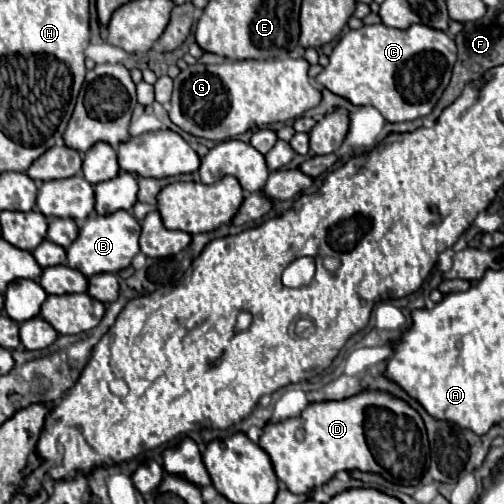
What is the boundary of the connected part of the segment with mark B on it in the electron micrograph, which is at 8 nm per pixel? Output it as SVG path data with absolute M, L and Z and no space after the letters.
M120 210L108 216L90 216L82 224L80 236L76 238L76 242L72 242L72 246L66 250L68 266L74 270L80 270L86 278L96 274L106 274L106 272L116 274L128 268L132 264L132 258L140 254L138 238L140 238L140 224L130 212Z

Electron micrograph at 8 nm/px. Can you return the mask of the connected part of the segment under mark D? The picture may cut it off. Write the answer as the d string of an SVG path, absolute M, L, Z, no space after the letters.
M360 392L358 396L352 396L352 398L346 398L346 400L340 400L340 402L308 404L306 410L300 414L300 418L290 418L290 420L278 422L278 424L266 424L264 434L260 436L260 442L258 442L258 444L260 444L260 448L266 450L266 454L270 456L278 480L284 482L286 488L288 488L292 494L308 494L308 492L312 492L314 488L324 486L328 480L332 480L332 478L334 478L338 472L342 472L342 470L346 470L346 472L352 472L352 470L372 472L372 474L380 474L384 480L394 482L394 484L414 484L414 486L416 486L416 484L420 484L420 480L422 480L424 474L426 474L428 454L430 454L428 438L426 438L426 428L424 428L424 422L422 422L422 418L420 418L420 414L418 414L414 408L410 408L404 400L396 400L396 398L392 398L390 394L384 394L384 392Z

